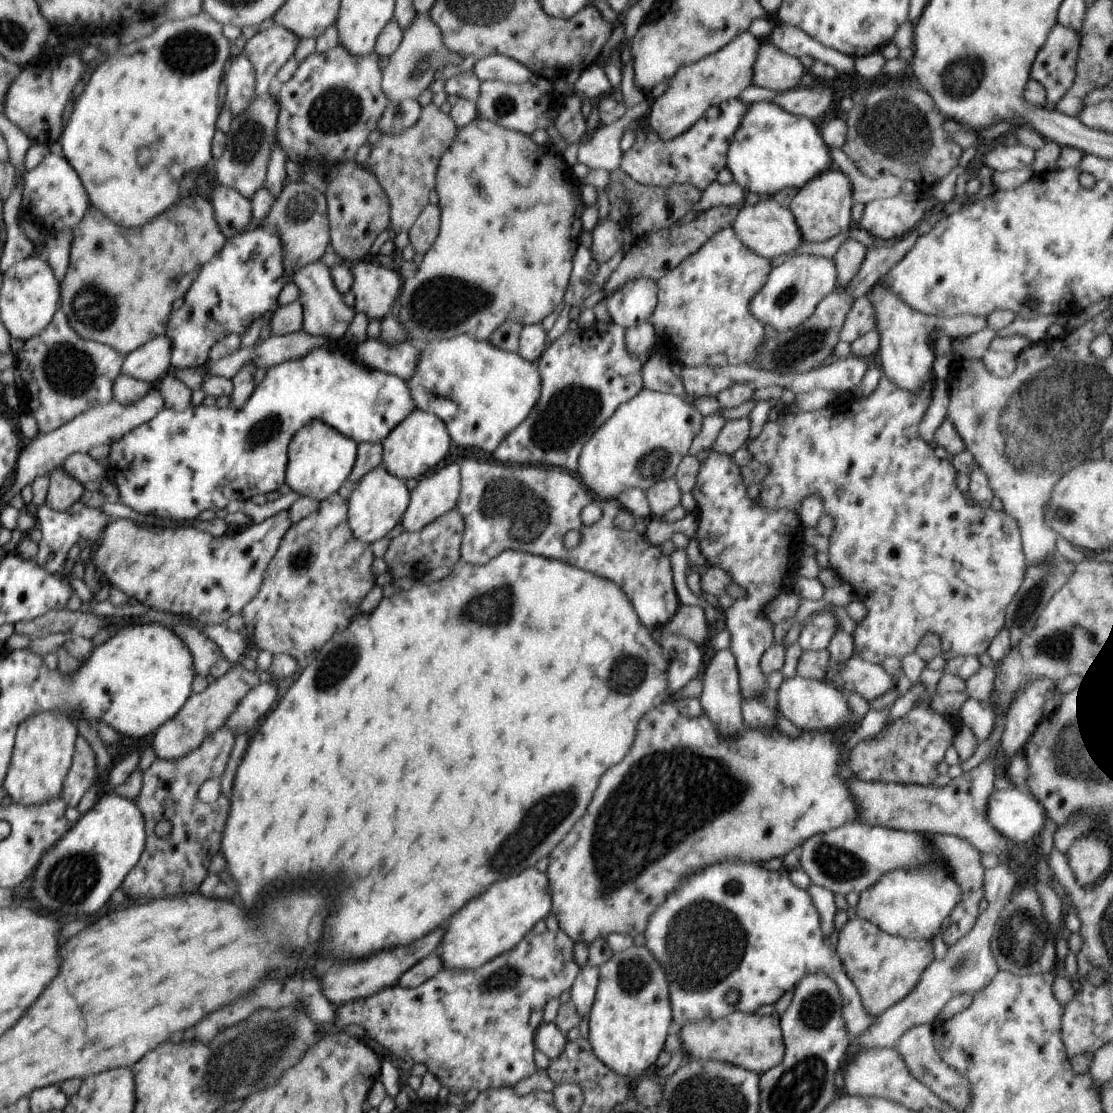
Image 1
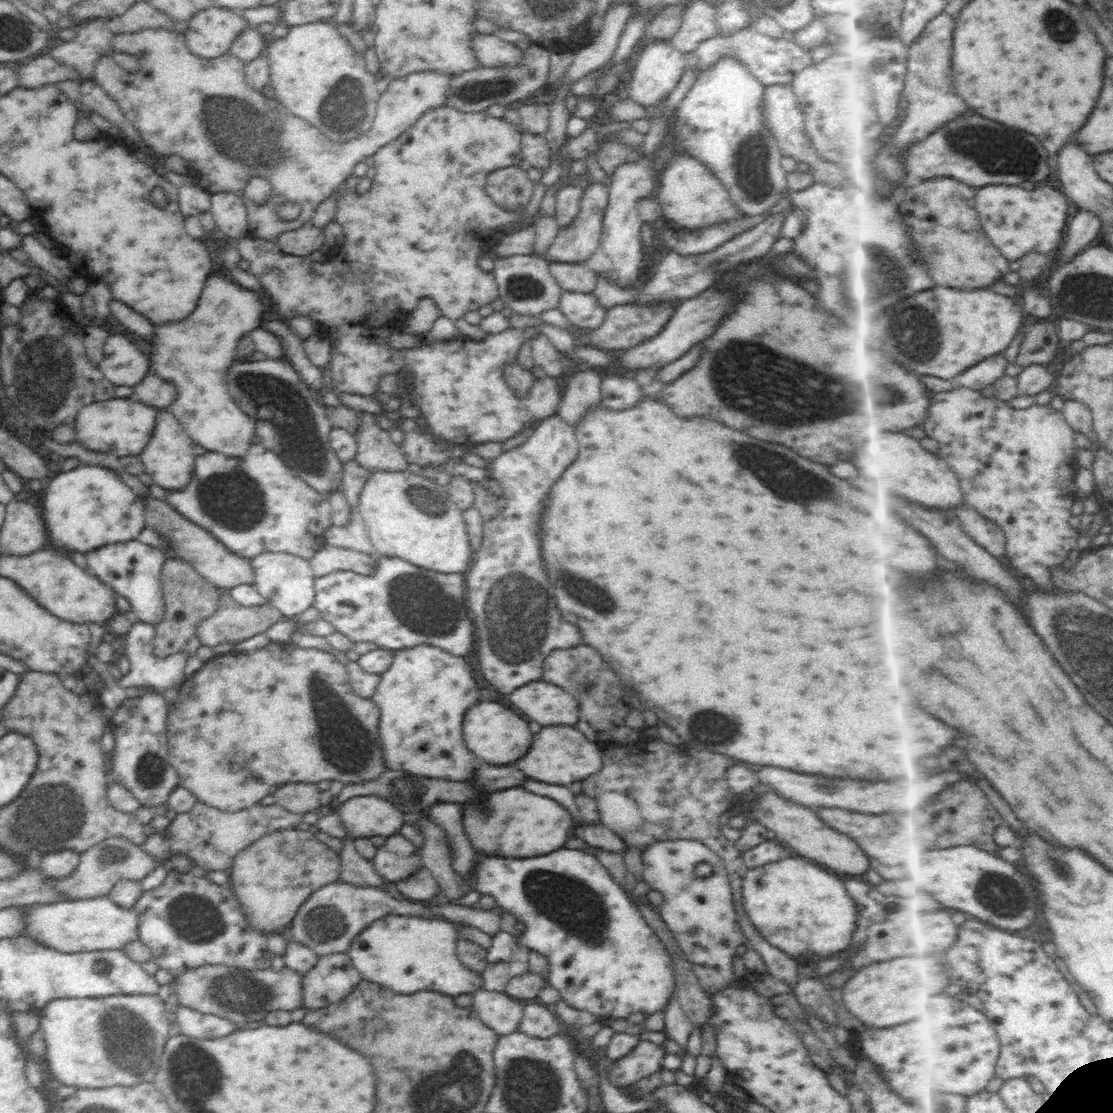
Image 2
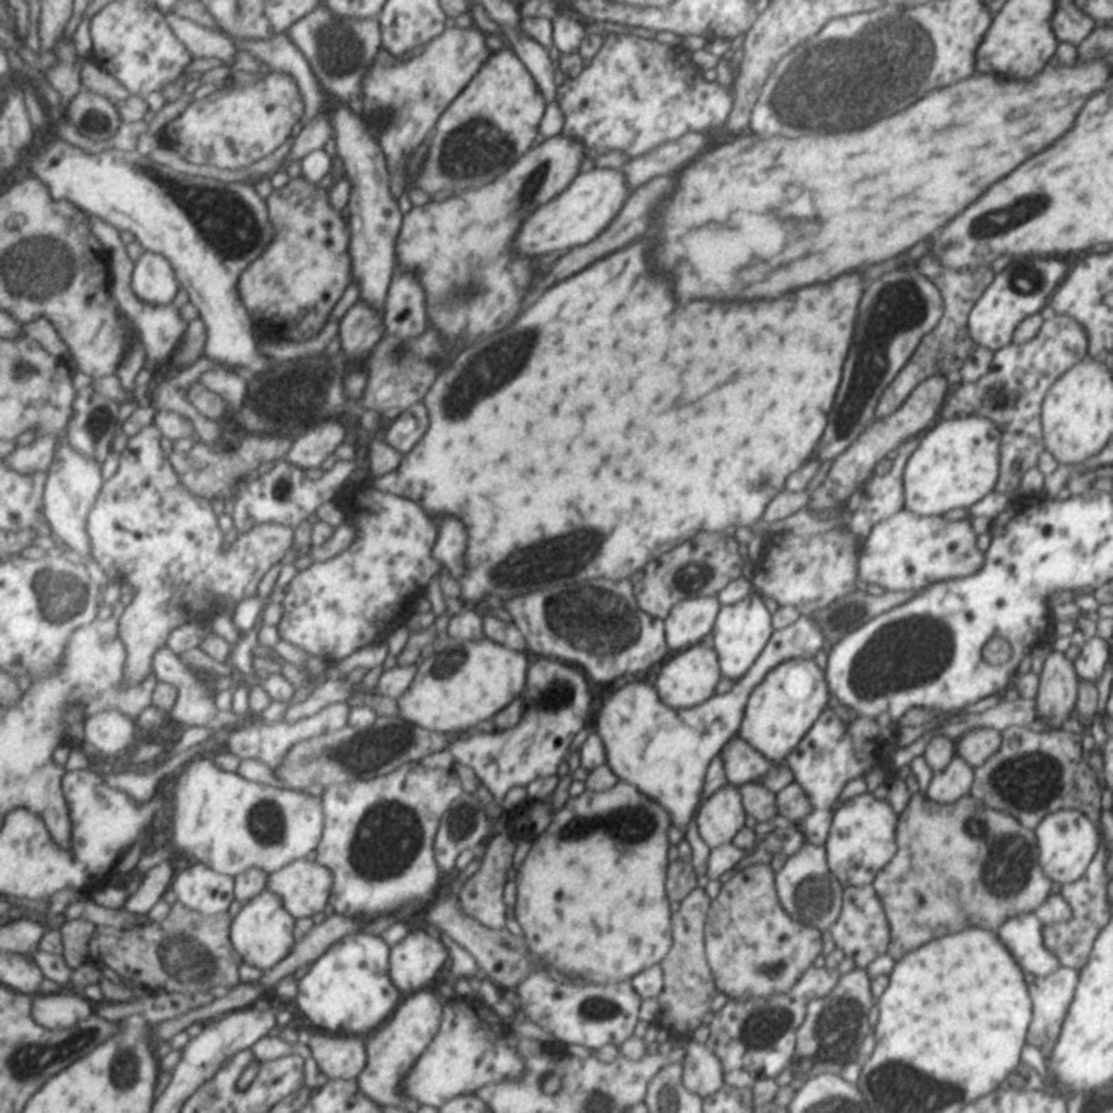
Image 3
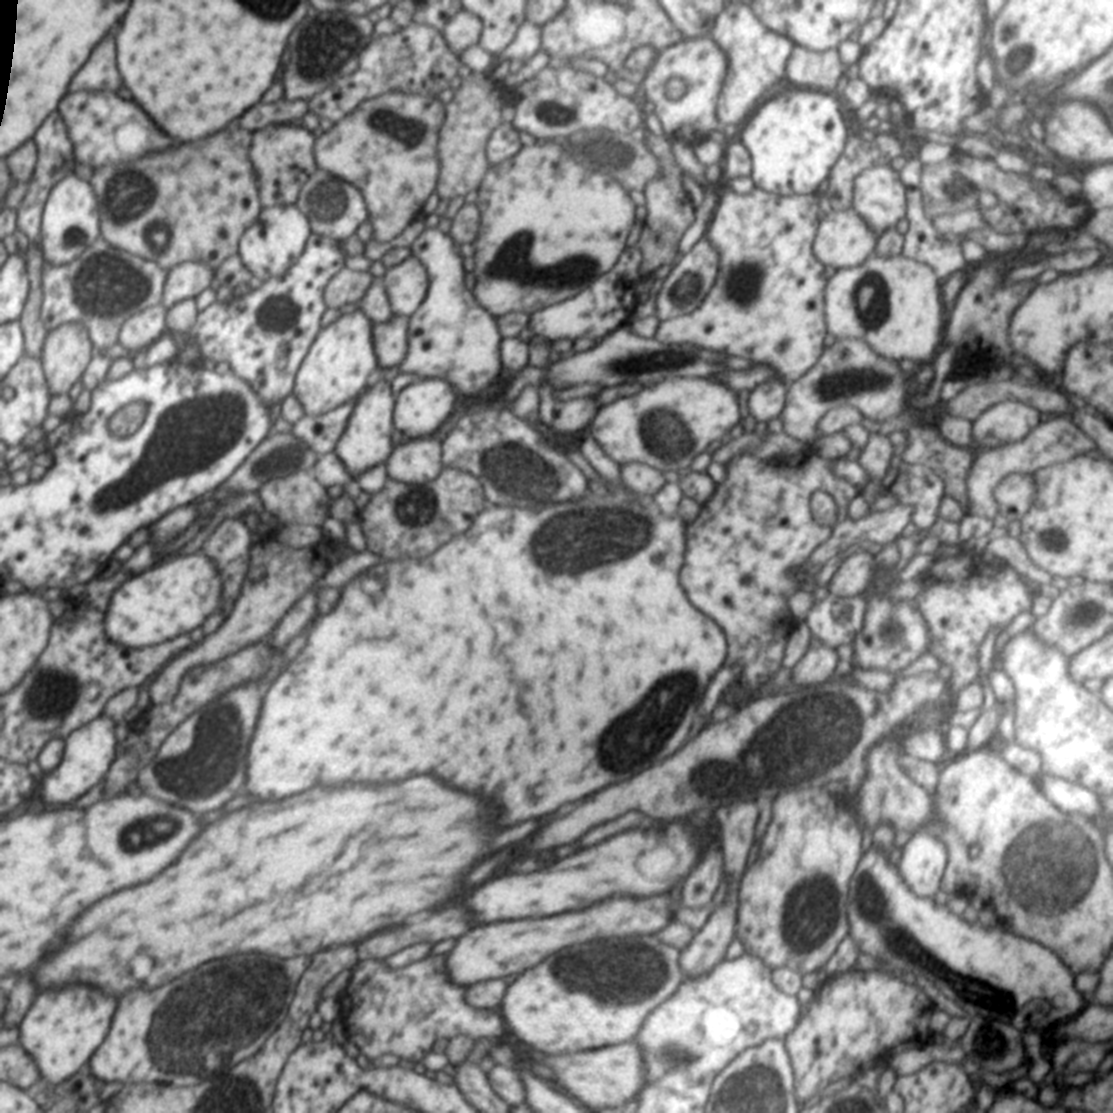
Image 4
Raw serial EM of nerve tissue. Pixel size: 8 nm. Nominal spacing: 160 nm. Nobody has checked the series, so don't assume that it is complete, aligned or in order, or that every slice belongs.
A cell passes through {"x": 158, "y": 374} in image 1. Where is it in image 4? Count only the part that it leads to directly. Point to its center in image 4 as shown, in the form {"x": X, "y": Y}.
{"x": 187, "y": 281}

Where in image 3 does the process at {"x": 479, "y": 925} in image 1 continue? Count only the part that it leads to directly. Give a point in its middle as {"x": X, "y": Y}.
{"x": 576, "y": 215}

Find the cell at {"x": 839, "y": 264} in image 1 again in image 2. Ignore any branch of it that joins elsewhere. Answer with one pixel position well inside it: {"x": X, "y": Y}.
{"x": 152, "y": 390}

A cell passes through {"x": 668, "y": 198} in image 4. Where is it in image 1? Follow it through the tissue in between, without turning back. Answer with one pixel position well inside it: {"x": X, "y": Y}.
{"x": 608, "y": 239}

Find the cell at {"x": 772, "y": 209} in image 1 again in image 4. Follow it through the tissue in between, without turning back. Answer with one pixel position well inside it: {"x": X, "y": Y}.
{"x": 843, "y": 240}

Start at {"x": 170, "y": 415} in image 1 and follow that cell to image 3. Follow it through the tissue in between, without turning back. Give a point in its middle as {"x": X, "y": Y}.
{"x": 927, "y": 653}

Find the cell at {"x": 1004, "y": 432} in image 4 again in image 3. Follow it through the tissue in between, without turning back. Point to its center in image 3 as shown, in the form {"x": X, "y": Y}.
{"x": 108, "y": 730}

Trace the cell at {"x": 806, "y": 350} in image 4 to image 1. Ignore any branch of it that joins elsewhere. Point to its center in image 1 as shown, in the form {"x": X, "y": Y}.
{"x": 703, "y": 312}

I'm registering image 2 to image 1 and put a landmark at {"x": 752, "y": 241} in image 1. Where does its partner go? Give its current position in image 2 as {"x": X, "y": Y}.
{"x": 195, "y": 482}

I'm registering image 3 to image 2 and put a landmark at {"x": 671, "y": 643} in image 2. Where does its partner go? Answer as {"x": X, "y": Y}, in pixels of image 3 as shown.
{"x": 673, "y": 479}

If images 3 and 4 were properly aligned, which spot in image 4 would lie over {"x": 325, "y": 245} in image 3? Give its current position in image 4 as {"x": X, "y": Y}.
{"x": 779, "y": 894}

